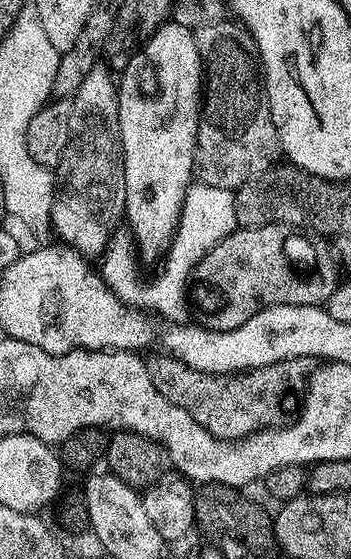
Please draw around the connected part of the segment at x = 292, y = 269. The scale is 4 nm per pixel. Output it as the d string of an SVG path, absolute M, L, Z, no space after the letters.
M268 223L262 227L238 227L219 245L212 247L197 262L187 295L201 310L204 326L212 331L239 329L243 321L251 321L264 307L275 305L321 305L327 299L325 267L313 263L309 267L308 234L290 229L284 223Z

